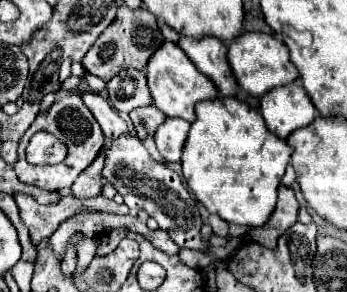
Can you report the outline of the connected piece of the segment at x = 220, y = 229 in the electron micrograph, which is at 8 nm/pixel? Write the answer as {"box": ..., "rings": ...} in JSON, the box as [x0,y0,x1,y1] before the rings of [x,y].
{"box":[208,215,228,237],"rings":[[[210,215],[210,217],[208,217],[208,225],[212,227],[212,231],[214,231],[218,237],[228,237],[228,223],[226,223],[226,221],[220,221],[216,215]]]}

